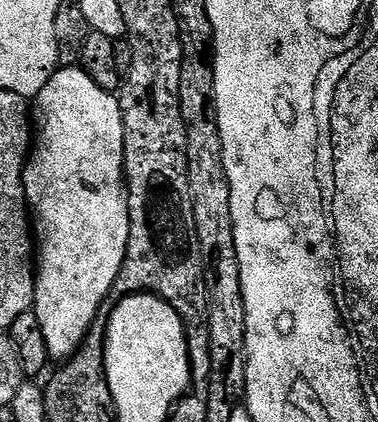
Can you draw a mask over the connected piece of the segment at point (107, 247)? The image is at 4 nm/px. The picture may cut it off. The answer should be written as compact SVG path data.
M63 66L56 71L52 76L50 82L39 91L38 96L34 97L33 108L37 113L37 147L30 153L27 165L23 168L23 189L27 195L27 206L29 209L29 215L33 221L33 240L37 245L37 267L35 269L35 302L33 305L33 311L37 314L37 322L41 322L41 330L45 334L45 344L51 355L51 360L57 362L66 361L68 358L75 355L75 352L81 345L83 345L83 339L86 338L88 330L91 329L91 325L96 323L97 317L95 316L99 312L99 307L103 304L103 299L106 301L111 294L111 287L113 282L117 278L117 274L121 270L123 265L123 259L127 257L127 243L129 242L129 230L131 229L131 219L129 218L129 202L127 201L127 186L125 183L125 169L123 167L123 112L119 108L119 101L112 93L106 92L101 86L97 86L97 82L93 82L93 78L89 78L89 74L83 71L79 66Z

